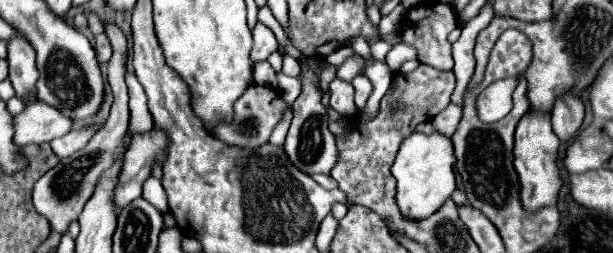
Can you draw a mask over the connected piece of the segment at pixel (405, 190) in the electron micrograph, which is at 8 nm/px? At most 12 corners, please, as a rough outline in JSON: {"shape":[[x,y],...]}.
{"shape":[[439,132],[403,140],[391,172],[407,220],[455,190],[453,144]]}

